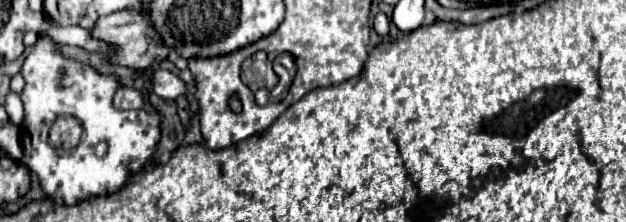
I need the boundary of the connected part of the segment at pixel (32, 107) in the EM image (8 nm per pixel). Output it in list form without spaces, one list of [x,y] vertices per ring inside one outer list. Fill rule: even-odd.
[[[39,35],[37,43],[31,47],[31,51],[23,63],[23,77],[25,77],[25,89],[21,93],[21,101],[25,107],[25,117],[19,127],[21,147],[23,147],[23,163],[39,177],[41,191],[55,203],[77,205],[91,197],[117,193],[119,189],[123,189],[123,185],[127,185],[127,181],[135,173],[139,173],[145,167],[147,159],[153,157],[153,153],[161,141],[161,115],[159,115],[159,111],[147,113],[145,109],[129,109],[129,111],[115,109],[113,93],[119,89],[119,81],[113,75],[103,75],[97,69],[93,69],[91,65],[83,65],[75,59],[65,57],[51,37]],[[61,115],[77,117],[85,129],[85,135],[83,135],[79,147],[75,147],[73,151],[67,151],[67,153],[53,151],[53,147],[47,141],[49,127]],[[97,141],[107,141],[107,151],[101,159],[95,155]]]

